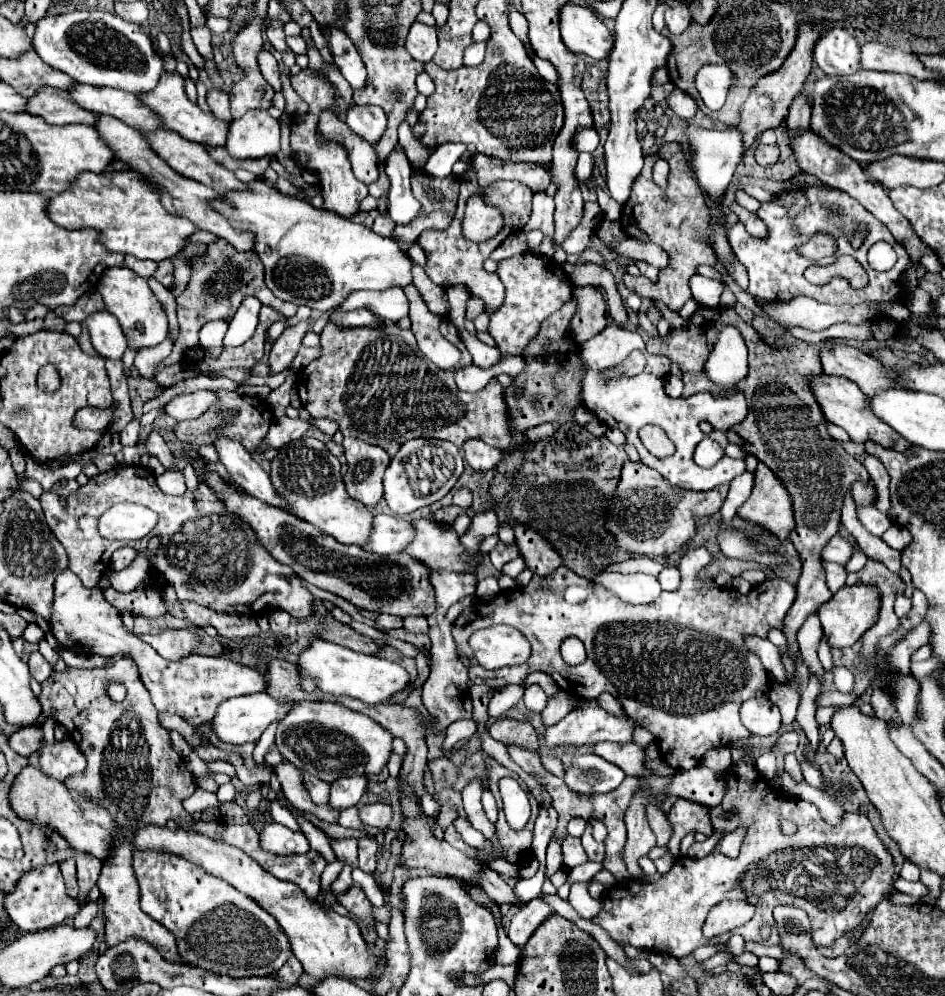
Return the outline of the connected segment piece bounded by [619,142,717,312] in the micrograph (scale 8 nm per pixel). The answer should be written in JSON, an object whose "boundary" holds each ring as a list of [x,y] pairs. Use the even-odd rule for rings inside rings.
{"boundary":[[[663,142],[655,154],[645,156],[645,166],[641,174],[637,176],[637,182],[633,182],[631,196],[623,206],[621,214],[621,228],[627,236],[631,236],[637,242],[653,242],[661,246],[669,254],[669,264],[659,270],[659,280],[651,282],[645,276],[623,276],[625,286],[635,292],[637,296],[651,298],[651,300],[661,300],[669,310],[679,312],[683,304],[691,298],[689,290],[689,278],[697,272],[697,266],[707,264],[715,266],[715,254],[713,248],[709,246],[709,210],[705,206],[703,196],[699,194],[699,186],[695,178],[691,176],[687,162],[685,162],[685,152],[681,144],[677,142]],[[663,158],[669,162],[669,178],[667,178],[667,188],[661,188],[653,182],[653,166],[655,162]]]}

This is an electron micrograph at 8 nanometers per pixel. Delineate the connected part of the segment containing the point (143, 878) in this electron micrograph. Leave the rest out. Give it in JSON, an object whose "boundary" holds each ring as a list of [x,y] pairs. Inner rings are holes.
{"boundary":[[[135,850],[133,868],[141,888],[141,910],[175,936],[177,952],[183,964],[243,978],[275,974],[287,962],[291,948],[277,920],[267,914],[255,900],[237,892],[229,882],[217,880],[217,876],[209,876],[209,872],[197,868],[197,864],[189,864],[189,860],[185,860],[183,856],[173,856],[169,852]]]}

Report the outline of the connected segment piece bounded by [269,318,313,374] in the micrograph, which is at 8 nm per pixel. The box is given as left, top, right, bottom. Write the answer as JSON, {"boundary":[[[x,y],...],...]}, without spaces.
{"boundary":[[[313,318],[303,320],[303,322],[295,324],[295,326],[287,326],[283,330],[283,334],[275,340],[275,344],[271,348],[271,354],[269,354],[271,374],[281,372],[281,370],[285,370],[285,368],[291,366],[293,358],[297,356],[297,350],[301,346],[303,336],[311,330],[311,322],[313,322]]]}

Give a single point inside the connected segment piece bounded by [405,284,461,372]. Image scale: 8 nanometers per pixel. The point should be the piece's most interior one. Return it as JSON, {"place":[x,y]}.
{"place":[425,325]}

